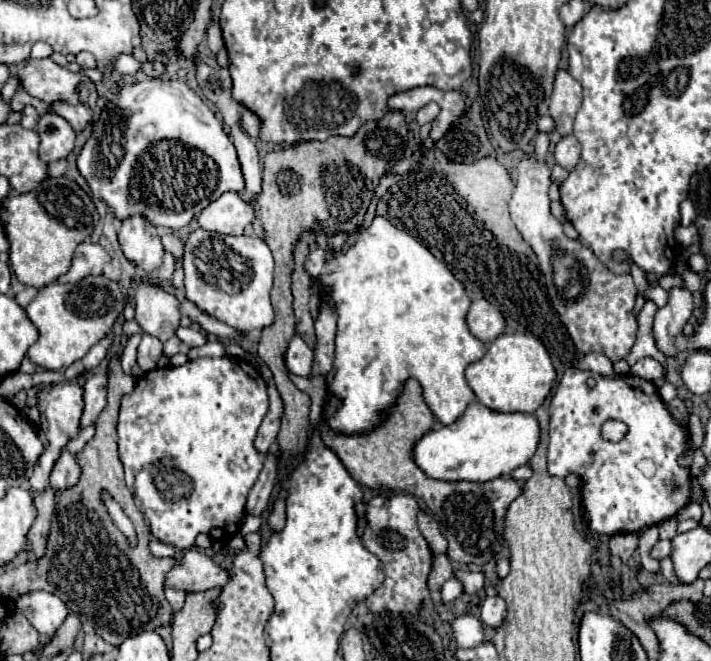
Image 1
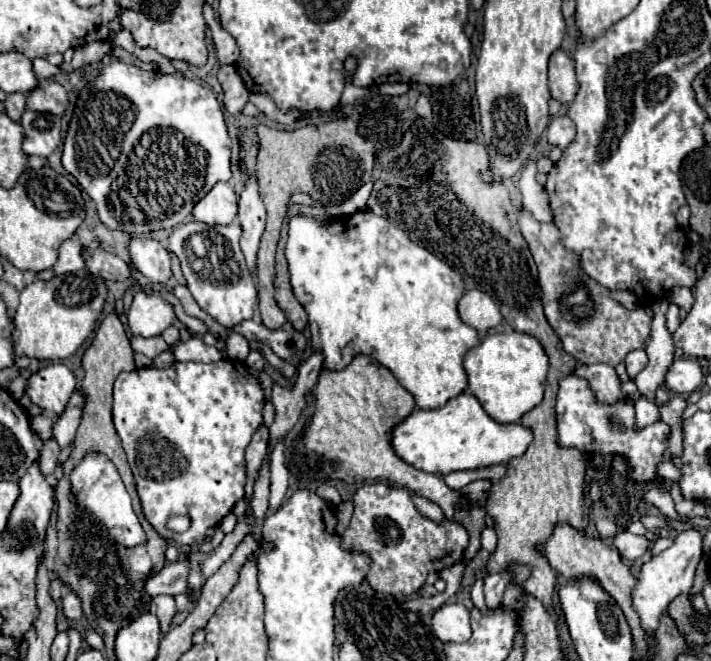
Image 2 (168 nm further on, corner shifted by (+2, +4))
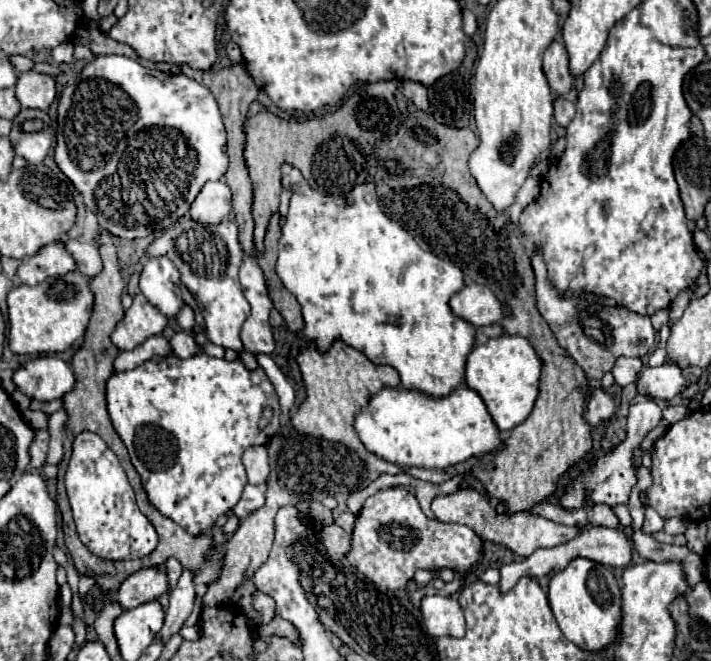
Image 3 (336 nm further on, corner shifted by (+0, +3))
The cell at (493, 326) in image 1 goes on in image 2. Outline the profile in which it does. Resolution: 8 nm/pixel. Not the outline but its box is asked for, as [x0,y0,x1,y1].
[458,288,502,330]

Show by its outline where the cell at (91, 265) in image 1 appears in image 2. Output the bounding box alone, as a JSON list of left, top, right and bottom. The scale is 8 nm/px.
[36,240,84,280]

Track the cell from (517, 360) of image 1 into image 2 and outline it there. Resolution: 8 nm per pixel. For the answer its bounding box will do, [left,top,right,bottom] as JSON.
[464,332,548,424]

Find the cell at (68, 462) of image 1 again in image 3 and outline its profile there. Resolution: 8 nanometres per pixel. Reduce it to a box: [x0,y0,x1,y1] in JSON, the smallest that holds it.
[30,429,50,469]

